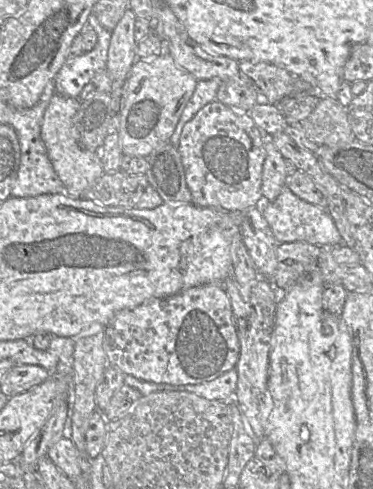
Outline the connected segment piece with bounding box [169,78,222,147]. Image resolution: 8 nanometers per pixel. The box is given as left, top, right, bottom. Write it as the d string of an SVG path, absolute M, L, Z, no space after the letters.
M211 78L206 80L198 80L196 89L185 106L179 122L170 138L171 145L179 145L180 136L185 124L191 120L205 105L217 100L217 91L222 80L219 78Z

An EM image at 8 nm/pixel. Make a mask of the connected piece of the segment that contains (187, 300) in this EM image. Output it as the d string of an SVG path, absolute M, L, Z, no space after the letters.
M224 283L192 287L117 313L104 330L103 348L111 366L153 383L200 384L234 369L240 341Z

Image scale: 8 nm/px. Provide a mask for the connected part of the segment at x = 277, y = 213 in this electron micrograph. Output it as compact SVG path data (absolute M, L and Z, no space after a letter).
M287 186L273 201L264 201L261 212L268 221L278 243L305 241L319 246L343 244L340 233L326 209L311 204L293 193Z

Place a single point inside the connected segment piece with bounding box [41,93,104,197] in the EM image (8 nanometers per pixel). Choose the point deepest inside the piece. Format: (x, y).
(78, 168)

